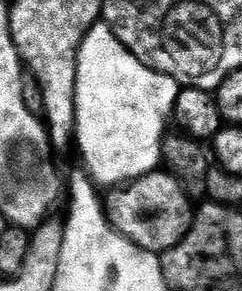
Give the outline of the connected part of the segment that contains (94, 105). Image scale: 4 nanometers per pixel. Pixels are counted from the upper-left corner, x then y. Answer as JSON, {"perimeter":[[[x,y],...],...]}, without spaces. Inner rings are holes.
{"perimeter":[[[97,23],[97,24],[93,25],[91,31],[87,35],[84,36],[83,43],[81,43],[81,45],[79,47],[79,57],[78,57],[77,69],[76,69],[76,75],[75,75],[75,133],[76,133],[76,135],[75,135],[74,141],[75,141],[75,144],[76,144],[76,148],[78,147],[78,149],[79,149],[79,151],[81,153],[81,157],[80,157],[81,162],[83,164],[87,164],[90,161],[91,157],[98,157],[98,155],[102,155],[102,147],[106,147],[106,142],[104,141],[104,137],[106,135],[100,129],[113,129],[114,131],[118,131],[119,133],[123,134],[125,131],[128,131],[127,129],[130,128],[131,125],[148,125],[148,134],[143,134],[143,137],[142,137],[143,141],[148,145],[148,150],[146,150],[144,152],[144,159],[146,159],[146,163],[149,165],[149,167],[159,166],[161,164],[161,161],[162,161],[162,142],[163,142],[163,140],[164,140],[164,138],[166,136],[166,130],[164,130],[164,112],[166,112],[167,109],[168,109],[168,112],[169,112],[169,109],[170,109],[170,105],[169,105],[170,93],[169,93],[169,97],[168,97],[167,91],[164,90],[164,85],[170,84],[171,81],[174,81],[173,74],[171,74],[171,73],[162,73],[162,72],[160,72],[159,69],[157,69],[155,67],[147,66],[146,63],[144,63],[144,62],[140,62],[135,57],[135,55],[132,54],[131,50],[129,50],[128,48],[126,48],[126,46],[124,46],[124,44],[119,41],[119,39],[118,39],[118,37],[116,35],[116,30],[113,29],[111,25],[109,25],[107,23]],[[92,77],[93,77],[94,80],[97,81],[98,84],[100,84],[100,86],[98,86],[97,89],[96,89],[96,98],[92,98]],[[84,121],[88,121],[89,123],[92,122],[92,121],[101,121],[101,123],[103,123],[104,121],[109,121],[111,123],[111,125],[102,125],[102,127],[97,131],[97,133],[95,133],[91,129],[90,125],[84,125]]]}

